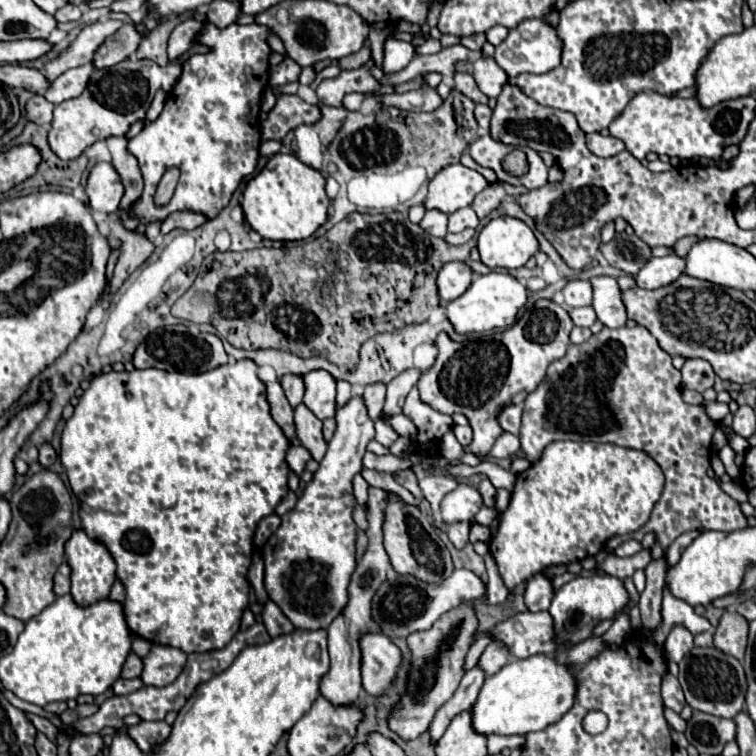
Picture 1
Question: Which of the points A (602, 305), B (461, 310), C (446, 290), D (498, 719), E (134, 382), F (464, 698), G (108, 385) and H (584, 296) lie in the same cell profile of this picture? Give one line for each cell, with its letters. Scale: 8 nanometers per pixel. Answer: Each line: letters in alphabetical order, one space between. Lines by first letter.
A
B
C
D
E G
F
H

